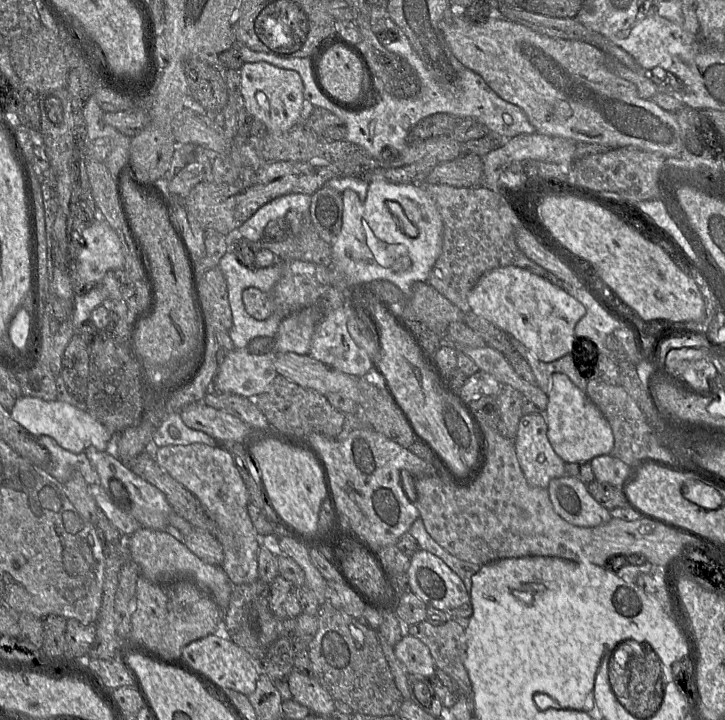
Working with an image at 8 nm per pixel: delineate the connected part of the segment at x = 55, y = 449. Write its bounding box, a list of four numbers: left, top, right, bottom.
[34,435,99,485]

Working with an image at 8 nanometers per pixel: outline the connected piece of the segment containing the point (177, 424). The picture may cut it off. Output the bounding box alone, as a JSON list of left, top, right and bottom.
[151,413,219,450]

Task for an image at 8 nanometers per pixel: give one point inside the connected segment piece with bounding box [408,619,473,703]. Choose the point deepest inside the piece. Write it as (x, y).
(444, 641)

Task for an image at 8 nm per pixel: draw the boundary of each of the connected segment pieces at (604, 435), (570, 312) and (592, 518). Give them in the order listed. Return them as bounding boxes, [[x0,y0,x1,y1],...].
[[543,373,614,463],[467,266,586,362],[547,475,612,527]]

